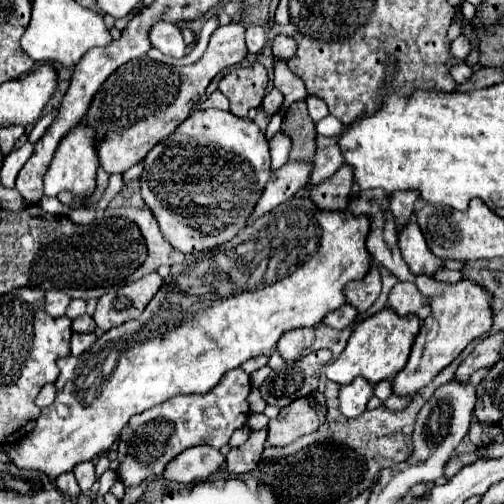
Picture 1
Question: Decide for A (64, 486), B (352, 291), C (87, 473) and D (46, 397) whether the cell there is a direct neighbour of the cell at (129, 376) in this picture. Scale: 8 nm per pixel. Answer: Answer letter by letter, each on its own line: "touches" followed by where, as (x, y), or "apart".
A: touches (62, 473)
B: touches (354, 280)
C: touches (80, 463)
D: touches (55, 397)

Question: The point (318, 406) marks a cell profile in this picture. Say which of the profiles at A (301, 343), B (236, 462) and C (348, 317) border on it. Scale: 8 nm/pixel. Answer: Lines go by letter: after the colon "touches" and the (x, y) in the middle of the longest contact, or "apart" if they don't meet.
A: apart
B: touches (267, 435)
C: apart

